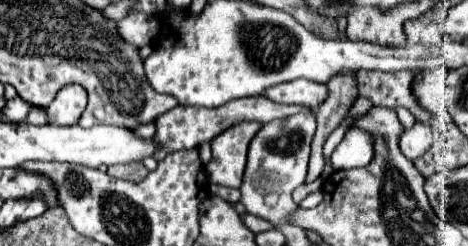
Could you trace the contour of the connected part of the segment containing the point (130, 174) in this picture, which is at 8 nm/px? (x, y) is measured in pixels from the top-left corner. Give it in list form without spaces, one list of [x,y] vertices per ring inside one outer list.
[[[128,163],[128,165],[112,165],[108,167],[108,175],[126,181],[142,181],[148,175],[148,169],[142,163]]]

